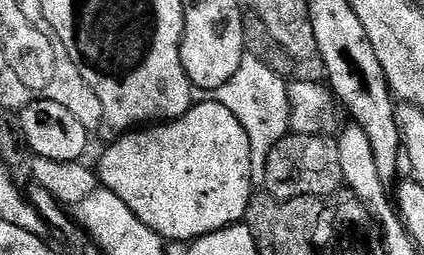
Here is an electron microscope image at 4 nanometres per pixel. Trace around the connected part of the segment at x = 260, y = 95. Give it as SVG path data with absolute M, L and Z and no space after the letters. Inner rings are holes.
M244 55L241 66L225 86L216 88L213 93L214 100L225 110L233 110L237 122L245 130L251 147L251 178L252 181L262 182L265 178L265 166L269 150L278 140L288 135L291 123L291 103L287 97L288 81L273 74L264 64L255 58Z

